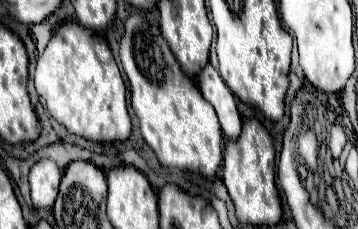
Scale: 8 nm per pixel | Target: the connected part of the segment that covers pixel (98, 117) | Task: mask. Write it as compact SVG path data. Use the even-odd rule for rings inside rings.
M67 20L61 24L45 50L39 54L37 66L35 66L35 90L45 100L45 106L49 114L63 124L71 134L77 134L91 142L119 142L127 140L131 134L131 120L127 114L127 102L125 102L125 84L121 78L121 72L113 60L113 54L109 50L109 44L95 34L89 34L85 28L79 28L75 20Z

